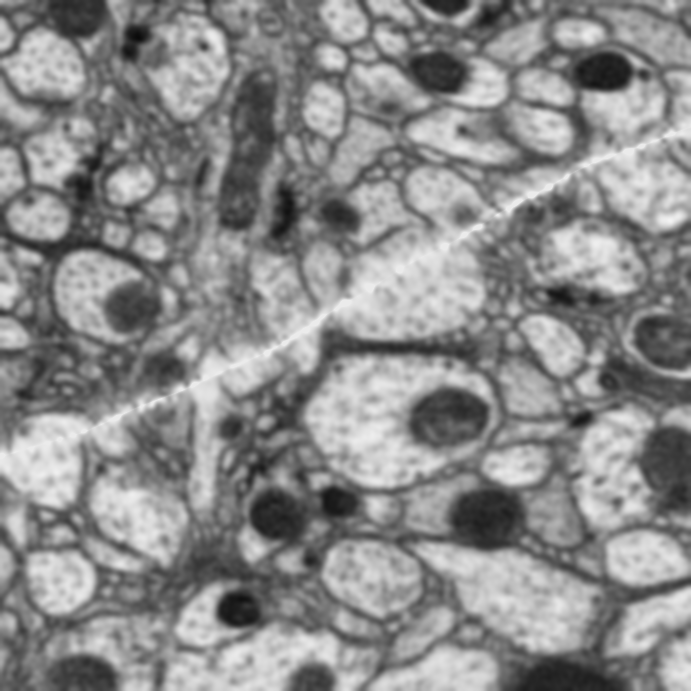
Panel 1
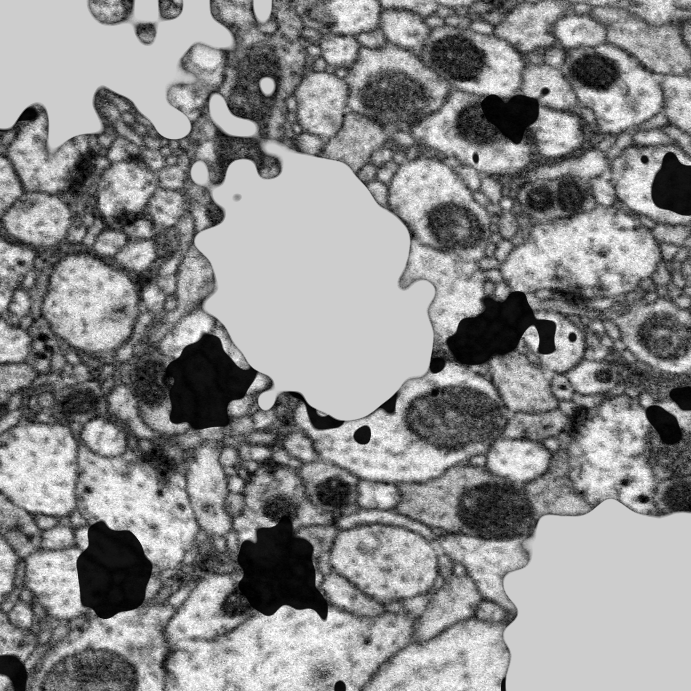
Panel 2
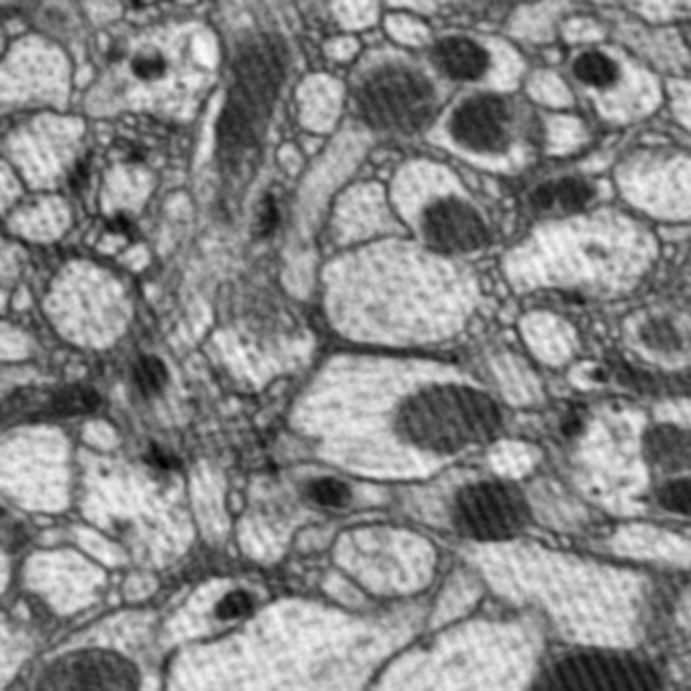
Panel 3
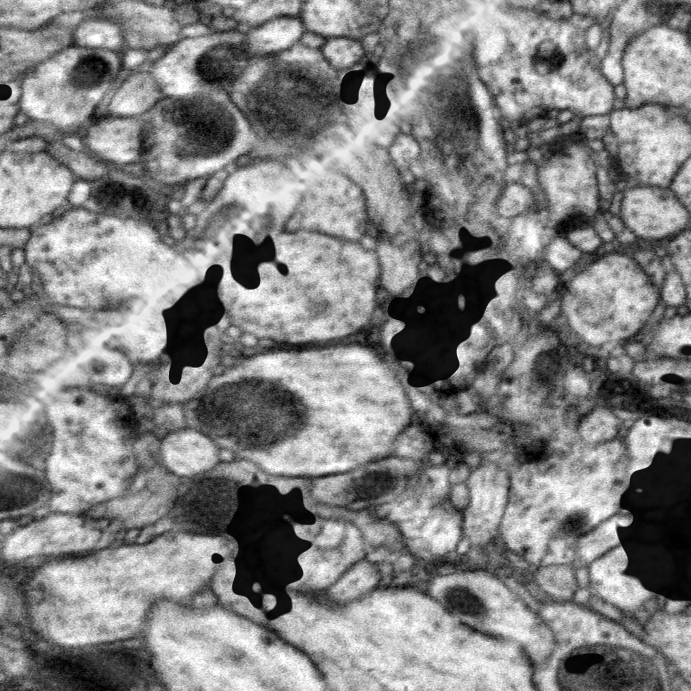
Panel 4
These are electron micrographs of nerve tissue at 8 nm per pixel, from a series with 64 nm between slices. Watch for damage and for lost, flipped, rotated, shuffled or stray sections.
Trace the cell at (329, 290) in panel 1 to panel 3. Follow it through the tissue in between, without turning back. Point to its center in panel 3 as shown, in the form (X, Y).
(334, 165)

